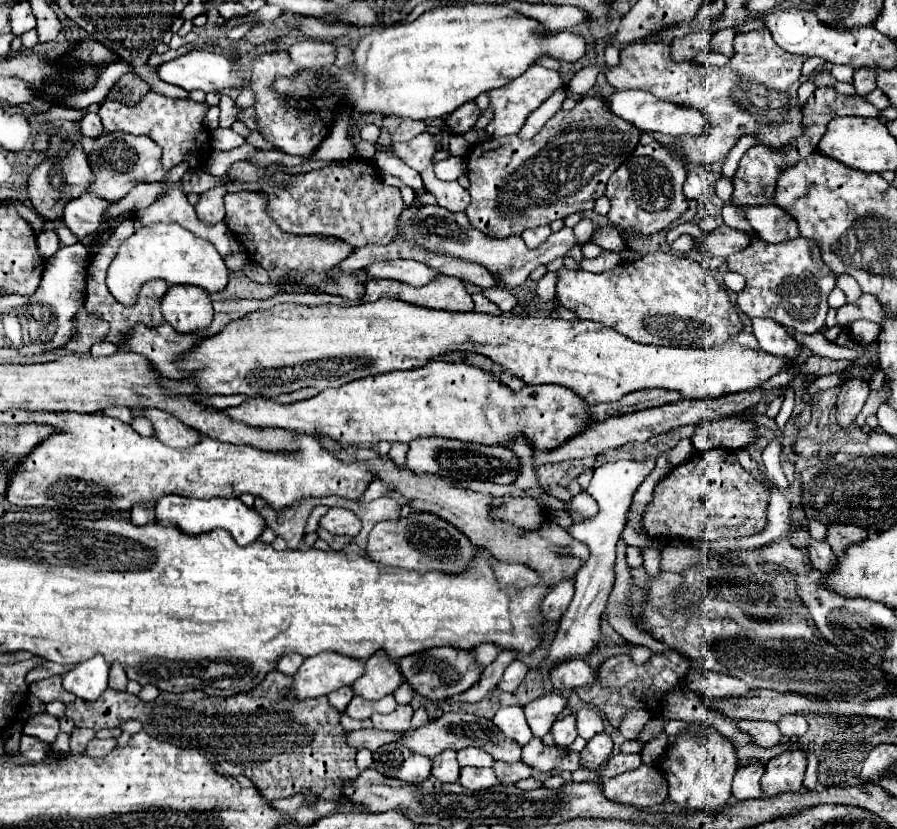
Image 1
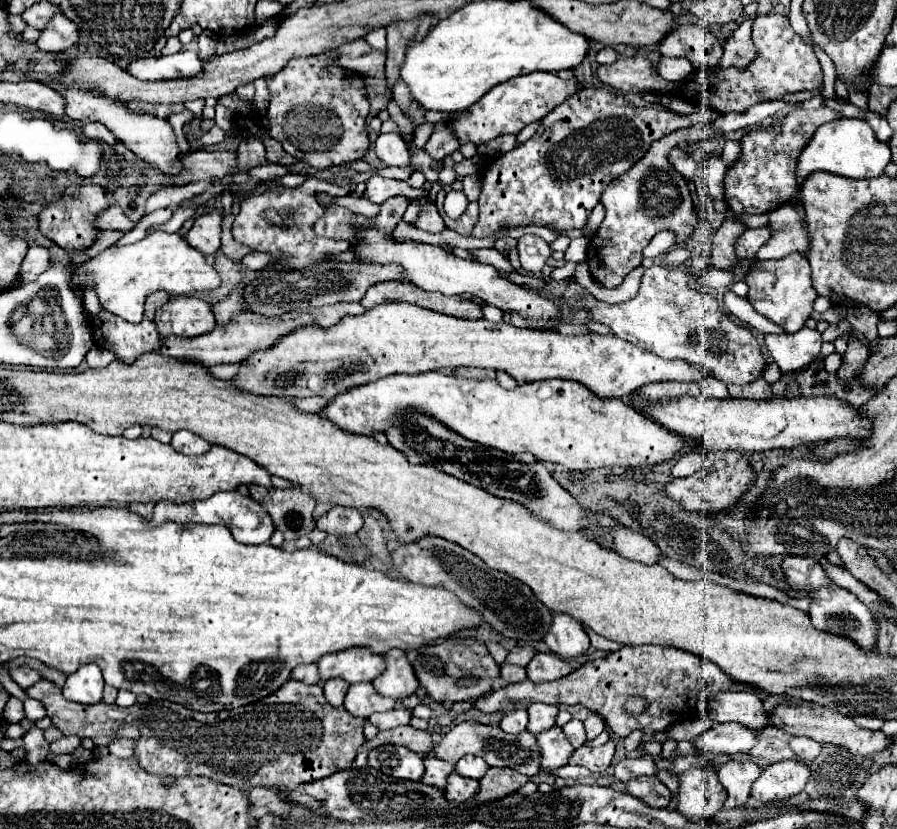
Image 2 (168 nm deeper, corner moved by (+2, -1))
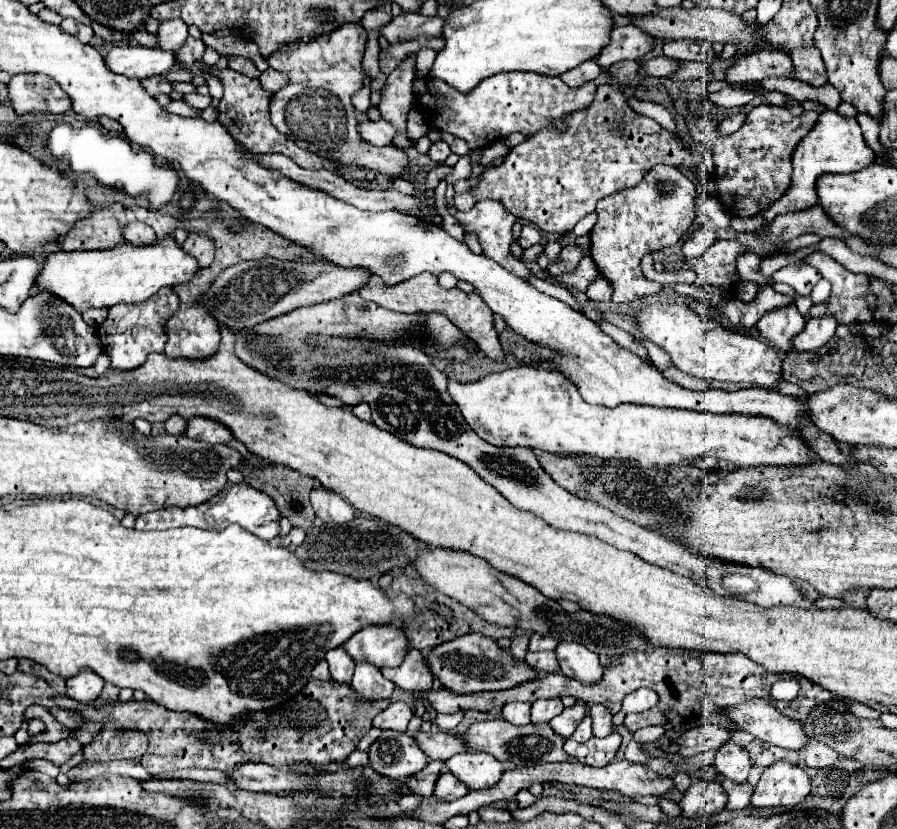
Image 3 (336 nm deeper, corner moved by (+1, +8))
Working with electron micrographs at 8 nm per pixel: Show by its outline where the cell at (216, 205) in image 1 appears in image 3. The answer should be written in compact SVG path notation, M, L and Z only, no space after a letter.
M190 234L186 238L186 242L182 244L182 250L188 252L190 256L194 256L198 260L200 268L208 268L210 262L214 260L214 242L200 234Z

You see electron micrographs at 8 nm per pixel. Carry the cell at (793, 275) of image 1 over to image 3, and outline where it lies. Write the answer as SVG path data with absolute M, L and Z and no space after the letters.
M794 304L790 308L774 310L762 316L760 322L756 324L758 334L766 342L772 342L780 352L790 352L790 348L794 350L792 340L804 330L804 326L806 326L806 320L804 316L798 314Z

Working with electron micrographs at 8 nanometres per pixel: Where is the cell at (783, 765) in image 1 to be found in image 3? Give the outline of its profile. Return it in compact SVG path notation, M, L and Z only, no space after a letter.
M780 760L766 768L750 804L754 808L796 808L810 794L810 776L806 770Z

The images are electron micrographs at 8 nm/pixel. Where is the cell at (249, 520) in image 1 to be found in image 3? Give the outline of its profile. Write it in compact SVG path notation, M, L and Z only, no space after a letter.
M240 482L240 484L230 484L210 504L200 504L200 506L192 506L192 508L172 506L172 508L162 508L156 512L142 514L136 518L134 528L136 530L170 530L170 528L180 528L180 526L194 526L194 528L202 528L202 530L220 532L230 524L240 524L244 530L252 532L254 536L262 538L262 540L274 540L280 532L280 512L276 508L274 500L270 500L270 496L252 488L246 482Z

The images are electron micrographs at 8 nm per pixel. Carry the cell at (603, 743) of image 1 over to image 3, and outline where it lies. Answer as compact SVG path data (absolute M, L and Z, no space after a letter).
M610 734L606 738L590 738L588 742L580 744L580 742L574 742L574 740L566 740L564 744L564 750L568 756L576 758L580 764L588 764L588 766L596 766L596 768L602 768L606 764L610 764L618 752L622 744L622 736L620 734Z

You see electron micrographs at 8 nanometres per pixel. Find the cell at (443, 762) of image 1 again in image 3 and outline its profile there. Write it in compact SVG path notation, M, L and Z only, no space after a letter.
M428 762L428 766L420 772L416 772L414 776L410 776L410 780L406 782L406 786L410 788L412 794L420 796L420 798L426 798L426 796L432 796L434 792L434 784L442 772L444 764L442 762Z

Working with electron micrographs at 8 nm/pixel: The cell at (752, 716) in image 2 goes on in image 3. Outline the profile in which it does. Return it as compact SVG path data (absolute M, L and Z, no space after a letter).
M746 700L734 708L728 708L726 714L738 724L740 730L780 748L802 750L810 742L802 722L780 714L768 700Z

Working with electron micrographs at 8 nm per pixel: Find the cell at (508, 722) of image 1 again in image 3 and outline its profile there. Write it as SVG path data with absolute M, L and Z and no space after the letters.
M512 702L512 704L506 704L502 708L502 716L504 720L508 720L510 724L516 724L516 726L522 726L522 724L528 724L530 722L530 706L528 702Z

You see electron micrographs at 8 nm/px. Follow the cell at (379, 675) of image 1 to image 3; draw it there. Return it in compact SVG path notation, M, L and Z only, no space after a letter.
M410 650L406 660L398 668L382 668L382 674L392 680L396 686L410 692L428 692L432 688L434 676L428 668L428 662L418 650Z

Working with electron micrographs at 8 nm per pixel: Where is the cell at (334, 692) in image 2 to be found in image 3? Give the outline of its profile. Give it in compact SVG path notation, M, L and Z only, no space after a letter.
M334 648L326 652L326 662L330 664L330 674L336 682L340 684L350 684L352 674L354 674L354 666L356 662L352 660L352 656L348 656L348 652L344 648Z

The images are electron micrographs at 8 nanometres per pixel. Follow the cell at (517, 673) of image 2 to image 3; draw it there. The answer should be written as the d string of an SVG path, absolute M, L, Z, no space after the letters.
M516 636L516 638L512 638L512 646L510 646L510 650L512 650L512 654L518 658L518 660L524 660L524 656L526 656L526 650L528 650L528 636Z

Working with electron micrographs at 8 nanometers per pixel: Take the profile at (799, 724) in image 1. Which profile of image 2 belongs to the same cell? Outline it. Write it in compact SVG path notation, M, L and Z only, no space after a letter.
M791 737L789 745L793 753L803 761L813 761L821 753L821 745L811 737Z

